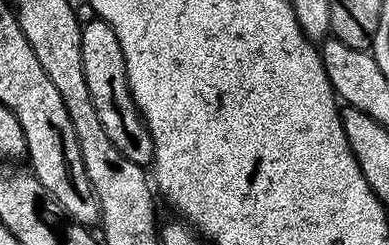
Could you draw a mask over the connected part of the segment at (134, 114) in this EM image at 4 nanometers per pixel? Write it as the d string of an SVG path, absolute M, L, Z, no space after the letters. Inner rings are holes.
M94 17L91 20L91 23L88 21L82 23L82 36L80 37L80 57L84 61L84 81L88 85L88 102L94 106L94 111L98 114L95 115L97 123L104 125L104 133L112 137L112 145L116 145L116 149L120 149L120 153L124 153L128 161L136 161L143 165L149 164L154 157L154 142L149 129L146 128L146 120L142 118L138 107L134 104L120 41L116 41L116 33L112 33L112 29L103 19Z

